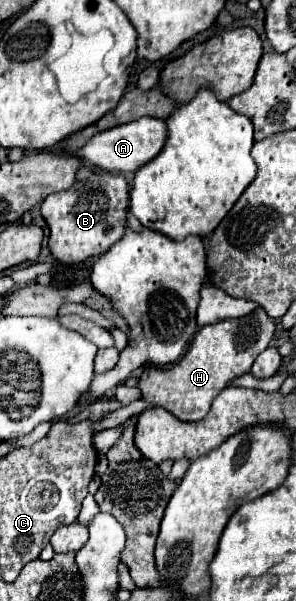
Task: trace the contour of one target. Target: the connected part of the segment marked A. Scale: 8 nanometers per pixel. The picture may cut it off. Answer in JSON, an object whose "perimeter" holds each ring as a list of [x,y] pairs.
{"perimeter":[[[147,116],[147,118],[139,118],[133,122],[97,132],[83,148],[73,152],[73,156],[77,156],[89,168],[97,168],[97,170],[105,170],[105,172],[135,172],[159,154],[165,138],[167,138],[165,122],[159,118]]]}

